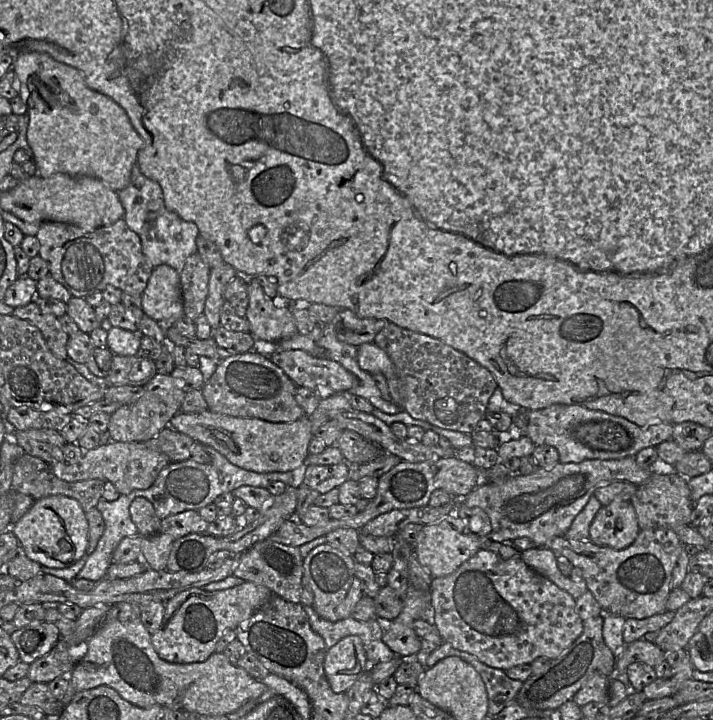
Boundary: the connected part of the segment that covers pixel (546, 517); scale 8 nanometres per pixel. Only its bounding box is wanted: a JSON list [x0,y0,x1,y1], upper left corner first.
[458,456,652,547]

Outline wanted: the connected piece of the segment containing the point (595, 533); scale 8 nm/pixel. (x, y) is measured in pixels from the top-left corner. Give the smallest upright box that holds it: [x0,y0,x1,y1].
[589,501,640,550]

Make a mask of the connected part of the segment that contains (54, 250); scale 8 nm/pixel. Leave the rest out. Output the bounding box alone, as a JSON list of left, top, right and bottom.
[35,219,154,298]

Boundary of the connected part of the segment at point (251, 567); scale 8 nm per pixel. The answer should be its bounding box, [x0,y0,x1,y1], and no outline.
[233,538,304,604]

